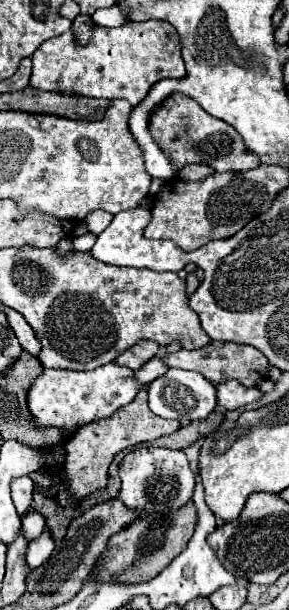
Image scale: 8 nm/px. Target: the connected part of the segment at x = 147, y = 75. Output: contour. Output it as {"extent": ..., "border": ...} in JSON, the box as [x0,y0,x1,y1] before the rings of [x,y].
{"extent":[30,20,186,106],"border":[[[146,20],[146,22],[132,22],[122,28],[102,28],[96,26],[90,44],[78,46],[74,42],[72,32],[66,32],[62,36],[56,36],[48,42],[44,42],[32,56],[32,78],[30,86],[40,88],[40,90],[72,90],[82,96],[92,96],[92,98],[124,98],[132,106],[140,104],[148,90],[162,78],[182,78],[186,74],[184,70],[184,60],[180,54],[180,36],[176,28],[164,20]]]}

